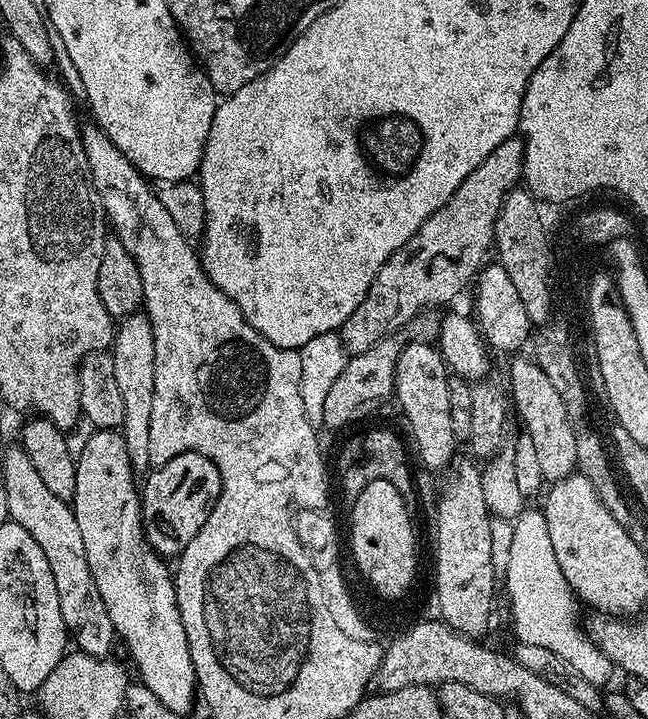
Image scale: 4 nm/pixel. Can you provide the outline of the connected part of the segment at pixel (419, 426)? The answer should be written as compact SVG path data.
M428 342L405 344L394 370L394 400L400 403L408 419L408 428L412 431L412 440L416 443L416 452L428 468L451 465L457 455L458 441L450 426L449 375L448 365L444 363L439 347Z

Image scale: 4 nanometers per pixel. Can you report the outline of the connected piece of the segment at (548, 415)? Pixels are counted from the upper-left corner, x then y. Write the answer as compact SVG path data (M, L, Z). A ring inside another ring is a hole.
M528 358L516 360L509 366L506 384L510 389L511 403L516 403L516 412L524 422L523 431L534 442L545 481L555 482L573 475L577 471L578 442L571 418L567 416L565 403L550 378L546 378L535 359Z

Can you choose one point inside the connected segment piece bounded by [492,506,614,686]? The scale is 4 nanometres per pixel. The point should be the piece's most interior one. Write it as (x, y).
(543, 604)

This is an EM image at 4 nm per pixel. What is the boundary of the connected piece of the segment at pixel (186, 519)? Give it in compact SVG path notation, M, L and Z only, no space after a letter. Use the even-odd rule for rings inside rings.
M183 452L170 458L162 466L152 468L143 477L142 487L139 489L140 517L144 519L144 537L156 555L165 558L179 557L186 550L186 546L190 546L190 538L194 538L194 534L198 534L198 530L206 526L206 518L210 518L214 506L220 500L220 491L222 478L218 474L218 466L214 466L210 458L197 452Z

